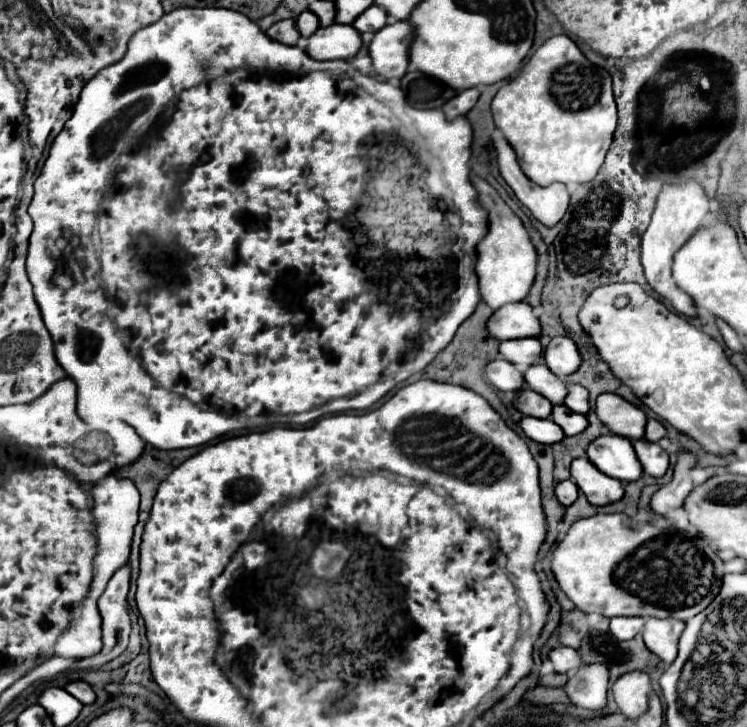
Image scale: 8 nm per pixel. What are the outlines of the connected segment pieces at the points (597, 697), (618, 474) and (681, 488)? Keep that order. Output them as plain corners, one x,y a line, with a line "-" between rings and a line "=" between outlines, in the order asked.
582,663
576,673
570,675
564,685
566,695
574,705
580,705
590,711
604,709
608,693
610,673
602,663
=
600,435
590,443
588,459
608,477
620,479
624,483
638,481
642,477
642,465
636,459
632,441
618,435
=
678,451
678,461
674,465
674,477
668,485
660,487
652,499
650,499
650,509
656,515
666,515
670,509
676,509
682,505
682,501
686,499
686,493
690,493
692,485
692,477
690,477
690,469
696,465
696,455
690,451

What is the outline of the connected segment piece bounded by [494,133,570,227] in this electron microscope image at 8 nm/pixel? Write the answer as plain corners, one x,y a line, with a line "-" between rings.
500,133
494,135
494,147
496,147
496,153
498,153
498,169
500,169
500,175
502,175
504,181
512,187
512,191
516,193
516,197
520,199
520,203
522,203
524,207
528,207
528,211
530,211
542,225
554,227
554,225
562,219
562,215
566,213
568,203
570,203
570,195
568,195
568,191
566,191
566,185
562,185
562,183
552,183
552,185
548,185
548,187
534,185
534,183
522,173
522,169
520,169
520,165
518,165
518,161
516,161
514,149
510,147
510,143
508,143

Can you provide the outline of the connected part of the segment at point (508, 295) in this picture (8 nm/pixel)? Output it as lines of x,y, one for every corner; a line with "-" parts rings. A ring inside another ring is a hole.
472,175
472,185
478,191
478,203
488,211
488,233
476,245
478,261
476,275
482,299
490,305
490,309
498,309
506,303
524,301
528,295
534,275
536,275
536,249
530,243
530,237
522,225
522,221
512,213
512,209
502,201
496,189
484,179

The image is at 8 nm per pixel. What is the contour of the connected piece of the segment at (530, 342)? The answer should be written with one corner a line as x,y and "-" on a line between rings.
536,337
500,341
498,355
502,355
502,359
510,361
512,365
516,365
520,369
526,369
526,367
530,367
530,365
540,361
542,345
540,345
540,341

